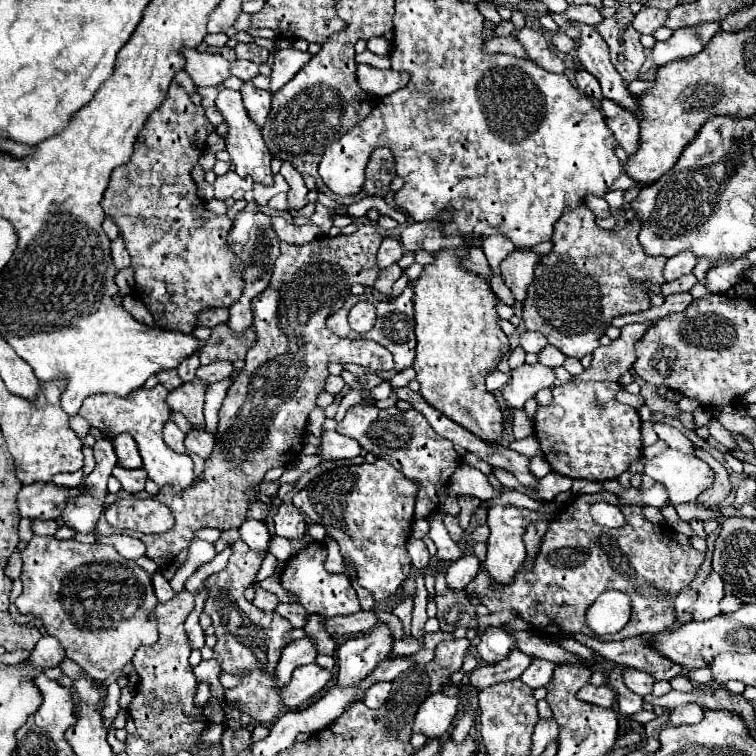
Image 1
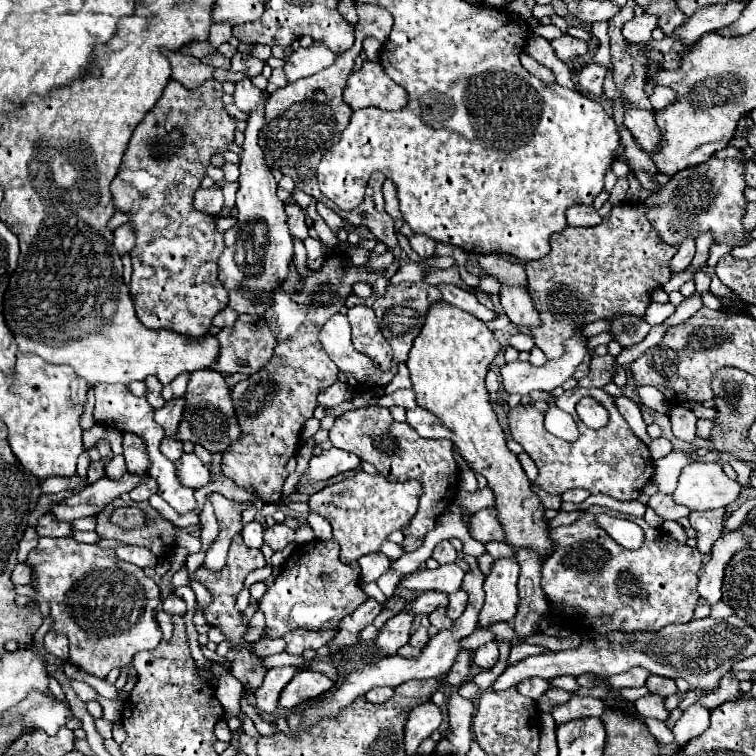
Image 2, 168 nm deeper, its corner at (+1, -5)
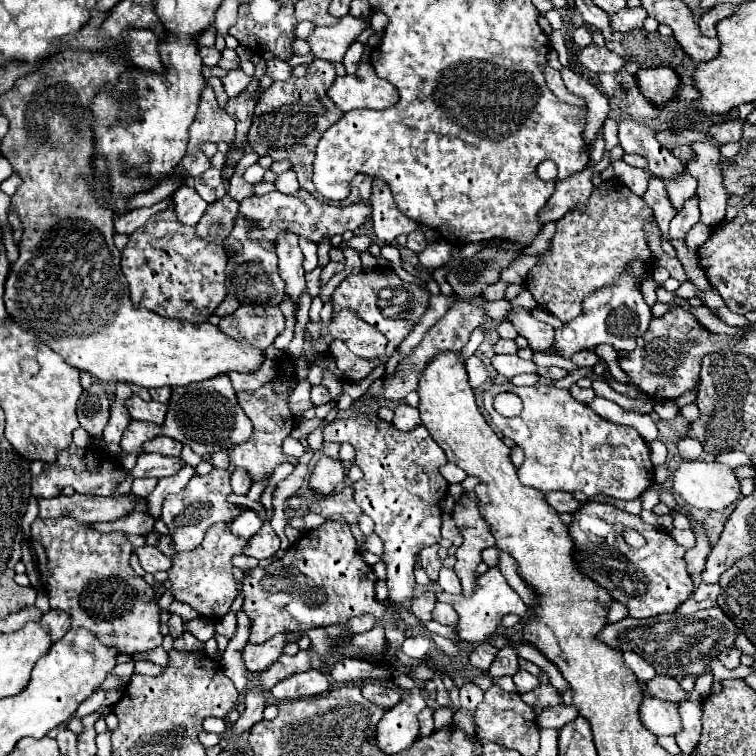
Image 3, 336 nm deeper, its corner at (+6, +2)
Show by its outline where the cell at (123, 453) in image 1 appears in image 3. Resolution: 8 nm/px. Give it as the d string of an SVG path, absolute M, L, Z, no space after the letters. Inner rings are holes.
M215 376L201 384L189 384L187 388L175 388L169 400L167 418L161 426L131 422L121 438L121 450L125 452L141 452L143 442L155 436L169 436L173 440L183 440L183 444L191 446L191 450L199 456L213 454L219 450L229 450L245 440L249 440L253 432L253 424L239 408L235 390L231 386L229 376Z

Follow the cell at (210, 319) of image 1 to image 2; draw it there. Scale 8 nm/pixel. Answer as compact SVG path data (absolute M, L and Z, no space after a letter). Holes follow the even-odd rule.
M226 307L226 309L222 309L222 311L212 319L212 325L214 325L214 327L220 327L220 329L222 329L222 327L230 327L230 325L236 321L236 317L238 317L238 313Z

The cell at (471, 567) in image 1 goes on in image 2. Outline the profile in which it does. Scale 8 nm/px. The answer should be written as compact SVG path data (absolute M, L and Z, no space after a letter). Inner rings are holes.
M464 589L456 591L454 595L448 595L448 615L452 619L458 619L464 613L466 603L468 603L468 593Z

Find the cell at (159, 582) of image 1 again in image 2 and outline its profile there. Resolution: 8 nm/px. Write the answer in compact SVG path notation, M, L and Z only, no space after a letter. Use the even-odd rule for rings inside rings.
M170 593L168 597L162 599L162 609L172 613L172 615L184 615L186 613L186 603L182 597L176 597L174 593Z

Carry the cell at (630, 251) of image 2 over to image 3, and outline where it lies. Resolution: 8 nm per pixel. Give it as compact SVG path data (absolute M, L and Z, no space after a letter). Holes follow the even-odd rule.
M615 176L611 180L605 180L599 188L593 188L593 196L589 196L589 204L585 204L585 208L573 208L573 212L567 212L561 220L557 220L557 232L553 236L553 250L545 254L541 262L529 270L525 288L533 294L533 298L543 310L557 316L561 322L571 322L581 312L583 298L611 284L617 278L617 274L623 272L627 262L631 260L651 262L651 252L649 252L645 232L643 232L643 222L647 218L653 218L653 212L645 204L643 198L635 196Z

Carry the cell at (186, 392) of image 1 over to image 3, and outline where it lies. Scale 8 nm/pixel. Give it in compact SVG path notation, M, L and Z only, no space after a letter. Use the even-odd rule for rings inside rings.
M131 396L125 400L125 408L129 412L129 416L133 420L141 420L141 422L155 422L161 424L165 420L165 412L167 412L167 404L161 402L145 402L139 396Z

